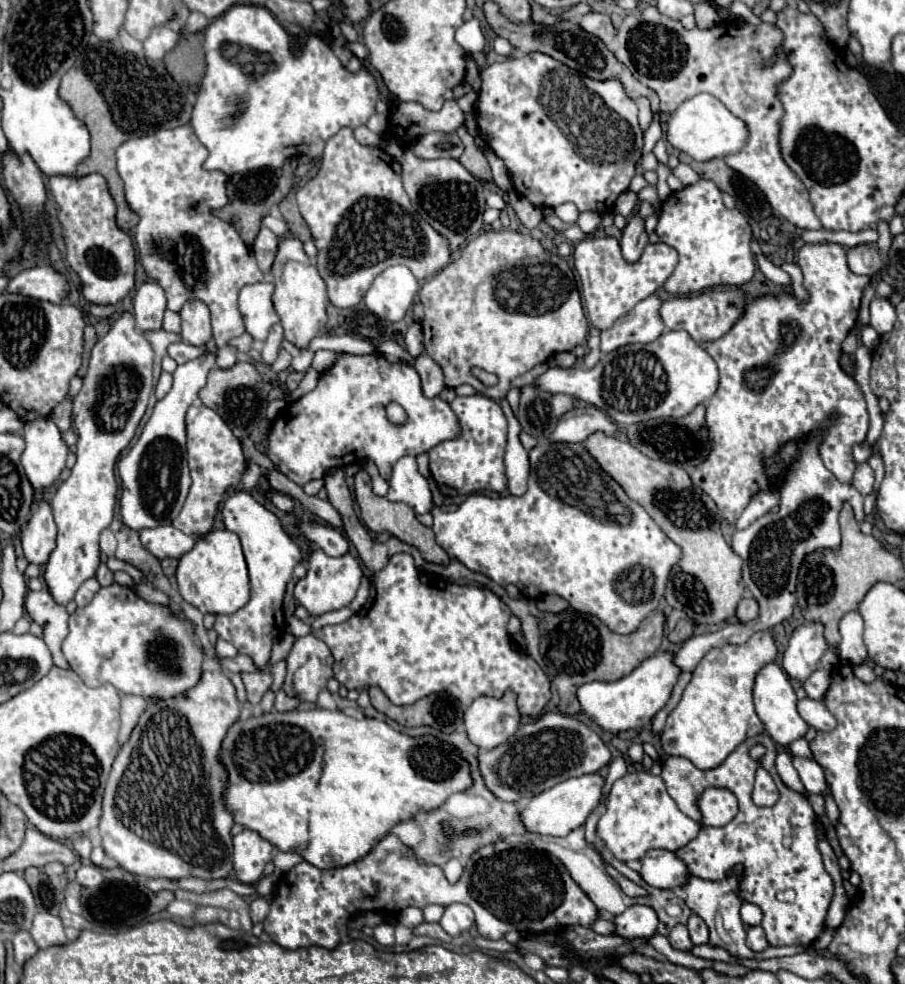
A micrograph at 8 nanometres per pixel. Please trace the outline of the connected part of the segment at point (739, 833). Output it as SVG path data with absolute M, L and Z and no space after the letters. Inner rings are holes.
M759 733L747 741L743 741L719 767L701 771L685 757L667 757L661 763L661 779L667 785L669 795L677 803L677 807L691 817L693 821L701 821L701 813L695 805L695 799L701 795L705 787L727 787L735 793L739 801L739 813L731 823L725 827L701 827L699 835L689 841L685 847L677 849L675 855L687 865L689 873L707 879L707 881L721 881L727 879L737 865L743 867L739 875L739 897L747 903L761 907L763 921L761 927L765 929L767 941L773 947L781 945L803 945L809 947L817 935L823 931L823 919L827 915L829 903L833 899L833 879L825 871L821 855L817 853L817 835L815 835L815 821L817 815L813 813L805 795L789 789L775 771L775 753L777 745L767 733ZM755 743L763 743L767 753L757 763L749 757L749 747ZM757 767L763 767L773 777L779 789L779 801L773 807L757 807L751 799L753 781ZM793 891L795 897L779 899L779 893Z

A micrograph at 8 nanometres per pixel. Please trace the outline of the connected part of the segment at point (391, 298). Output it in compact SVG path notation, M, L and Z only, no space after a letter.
M393 265L379 273L365 295L365 305L371 313L387 321L401 321L411 307L419 283L409 267Z

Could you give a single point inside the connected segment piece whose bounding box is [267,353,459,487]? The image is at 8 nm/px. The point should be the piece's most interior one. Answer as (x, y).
(343, 416)

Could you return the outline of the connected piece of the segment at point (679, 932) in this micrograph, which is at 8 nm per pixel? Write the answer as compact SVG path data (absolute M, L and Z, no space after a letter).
M677 925L673 927L671 935L669 935L669 943L671 947L675 949L681 949L681 951L689 951L693 947L691 939L689 939L689 933L687 933L687 927L685 925Z

